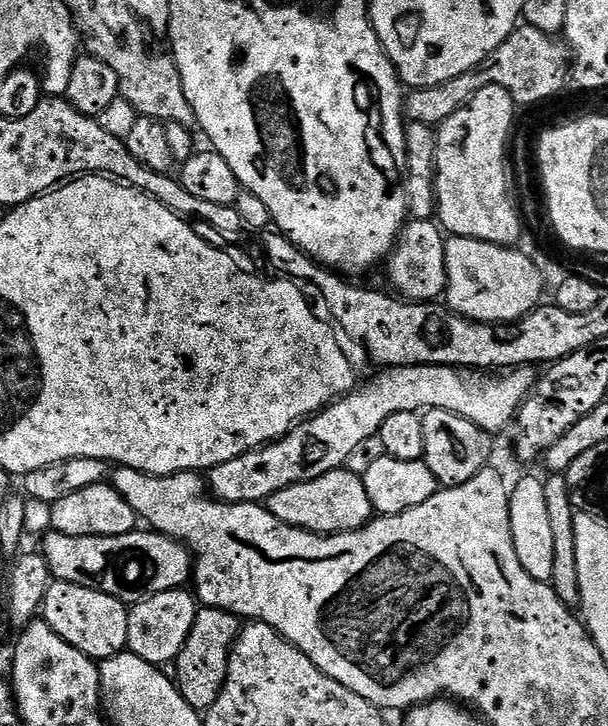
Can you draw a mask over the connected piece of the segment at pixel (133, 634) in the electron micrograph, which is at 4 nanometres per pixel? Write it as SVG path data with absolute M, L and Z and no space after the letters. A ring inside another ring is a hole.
M175 588L166 594L154 594L154 598L146 598L131 605L128 614L127 651L150 664L171 665L190 638L197 611L198 601L195 595L184 588Z

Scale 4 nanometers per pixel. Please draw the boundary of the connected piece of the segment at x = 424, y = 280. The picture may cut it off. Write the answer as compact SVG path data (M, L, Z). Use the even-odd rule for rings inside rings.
M416 220L405 224L404 231L391 256L386 261L388 280L395 291L405 300L413 302L436 302L445 295L448 286L446 274L445 233L439 223L428 220Z

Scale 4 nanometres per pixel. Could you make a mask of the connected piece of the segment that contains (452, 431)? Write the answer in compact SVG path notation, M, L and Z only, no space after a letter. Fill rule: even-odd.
M430 408L423 413L426 430L426 450L423 461L430 466L437 485L452 487L470 482L483 468L489 467L493 437L474 422L454 414L450 410Z

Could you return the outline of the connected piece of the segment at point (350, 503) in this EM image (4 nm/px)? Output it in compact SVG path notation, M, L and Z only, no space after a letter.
M347 467L336 468L330 474L322 474L322 478L314 478L310 482L286 486L286 490L278 490L278 494L266 502L266 507L274 518L290 526L321 534L357 532L359 528L365 528L374 516L363 475Z

